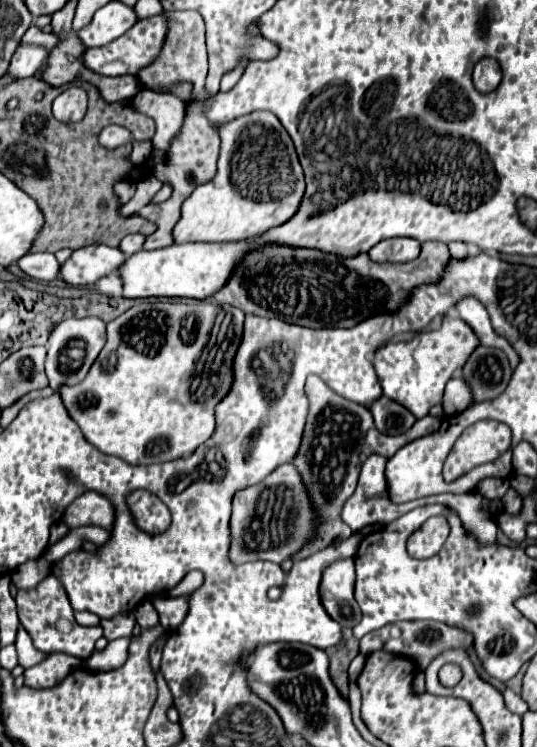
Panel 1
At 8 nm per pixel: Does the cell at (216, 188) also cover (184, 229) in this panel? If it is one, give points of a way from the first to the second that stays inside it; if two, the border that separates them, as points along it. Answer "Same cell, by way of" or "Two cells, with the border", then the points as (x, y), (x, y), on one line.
Same cell, by way of (207, 210)

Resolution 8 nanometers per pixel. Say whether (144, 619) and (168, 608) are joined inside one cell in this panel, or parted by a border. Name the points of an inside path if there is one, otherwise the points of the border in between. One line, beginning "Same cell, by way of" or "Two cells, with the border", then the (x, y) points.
Two cells, with the border (151, 598), (151, 603), (153, 603), (155, 609), (157, 609), (157, 611), (159, 612), (160, 624)

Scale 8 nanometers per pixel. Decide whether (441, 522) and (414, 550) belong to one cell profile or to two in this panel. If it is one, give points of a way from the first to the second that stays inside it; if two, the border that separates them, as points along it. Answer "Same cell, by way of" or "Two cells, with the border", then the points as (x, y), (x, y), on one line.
Same cell, by way of (439, 522), (424, 535)

